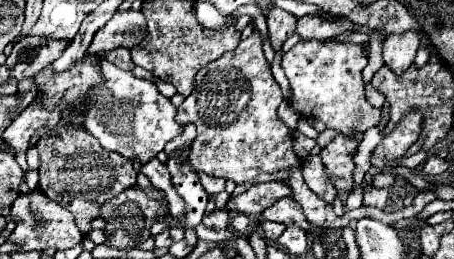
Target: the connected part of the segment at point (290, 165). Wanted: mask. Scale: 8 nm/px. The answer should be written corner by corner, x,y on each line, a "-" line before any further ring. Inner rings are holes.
253,31
245,41
237,45
235,51
221,55
219,59
205,65
195,75
195,89
183,103
177,107
177,119
181,125
195,123
197,137
189,153
189,161
197,171
211,173
221,179
231,179
237,185
255,181
263,173
279,173
289,171
289,177
283,181
291,187
291,199
297,201
307,217
307,221
319,229
341,229
349,225
349,221
359,220
364,216
393,224
400,219
412,218
423,208
437,199
432,191
422,191
409,207
386,213
383,210
364,206
347,211
339,217
333,213
331,203
319,199
305,183
301,171
303,163
293,149
293,137
289,127
279,119
277,107
283,101
281,87
271,75
271,69
263,57
259,31

